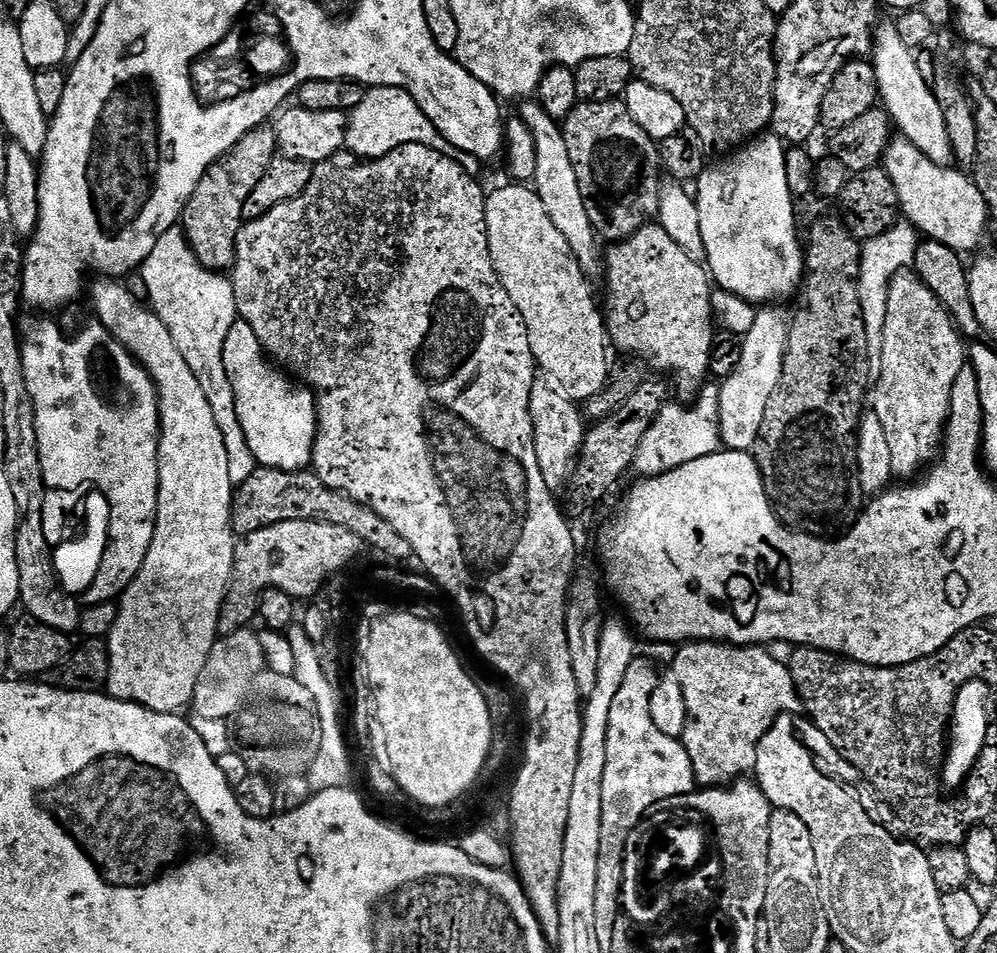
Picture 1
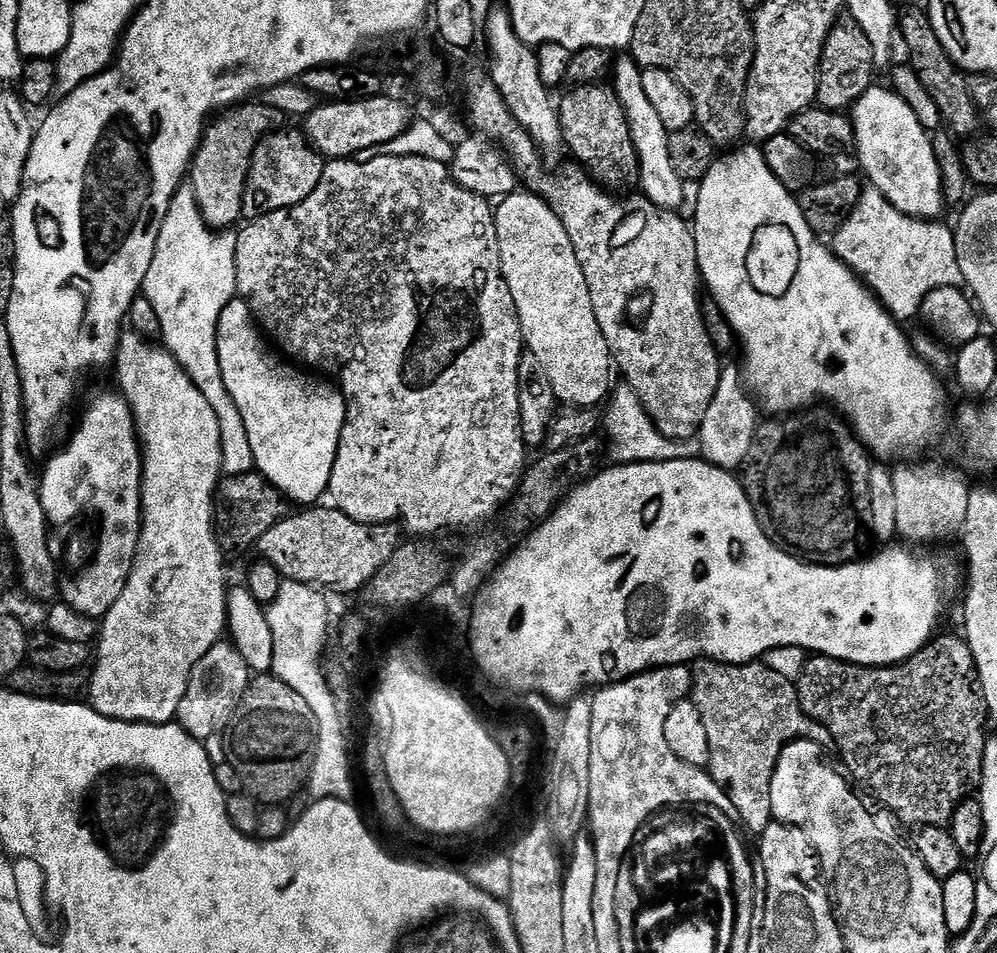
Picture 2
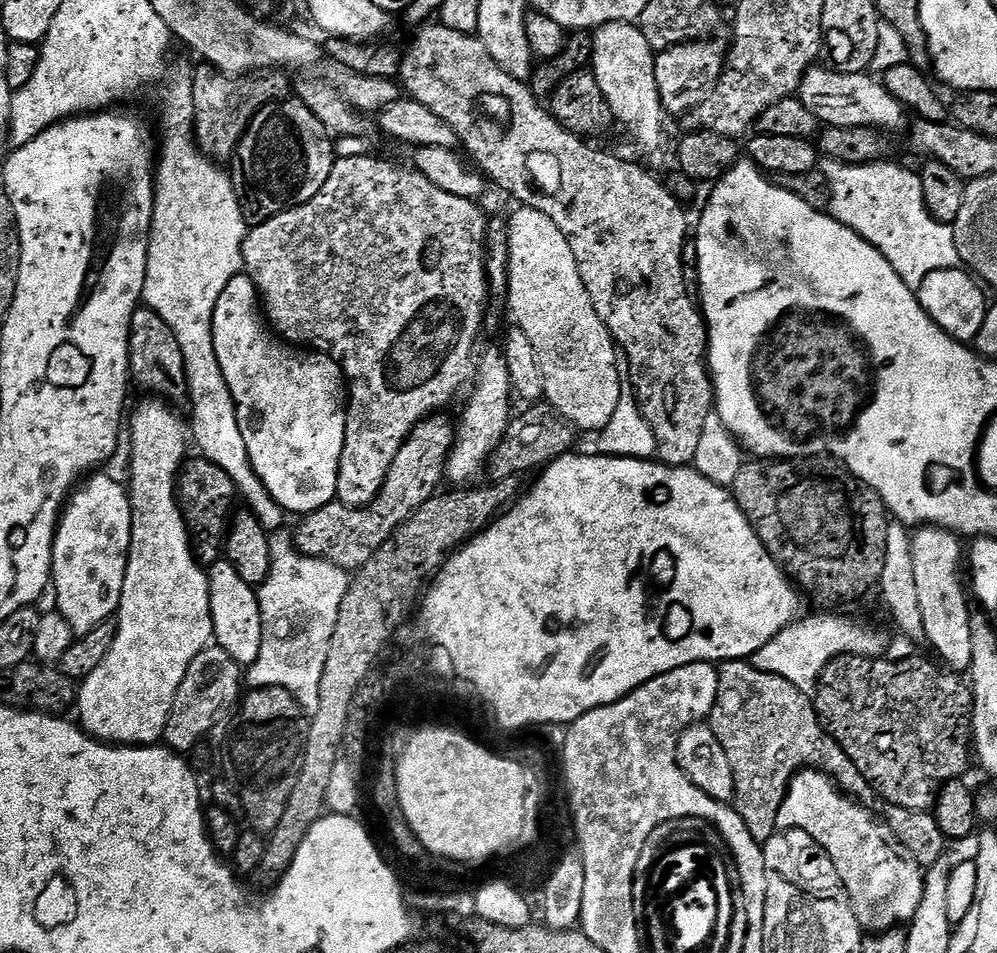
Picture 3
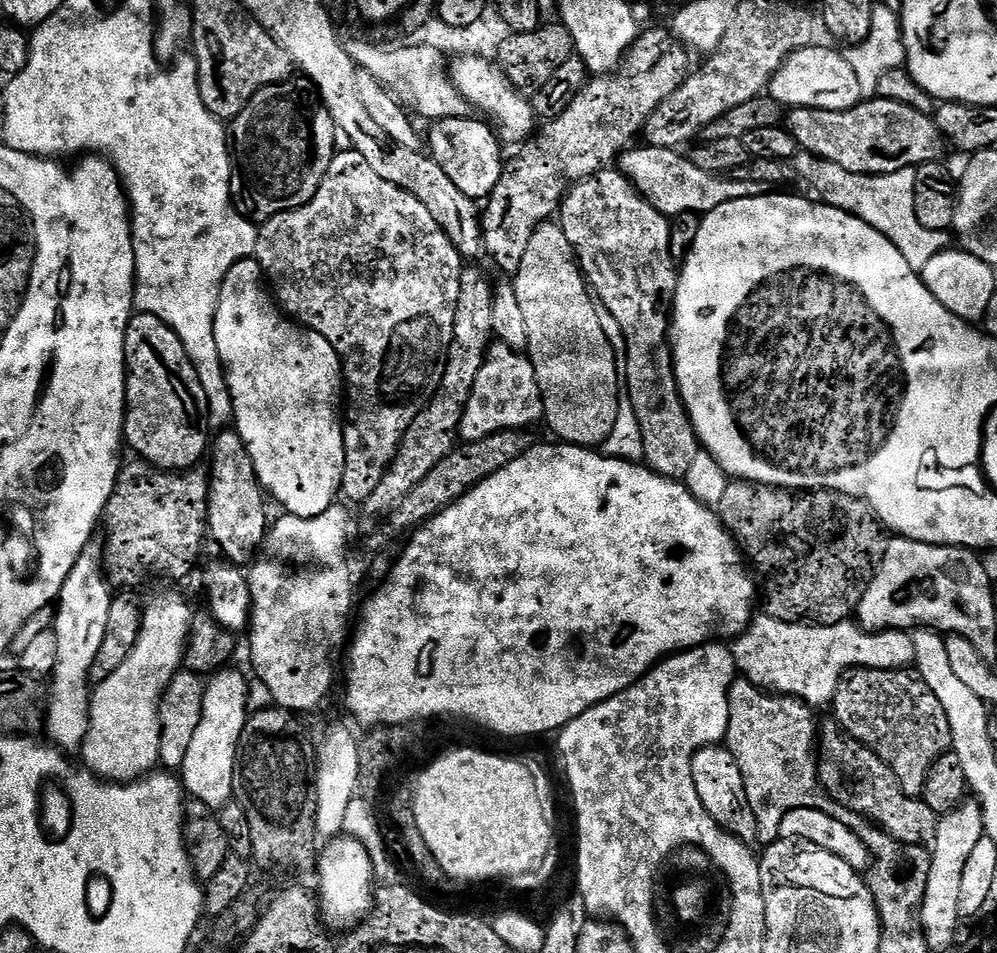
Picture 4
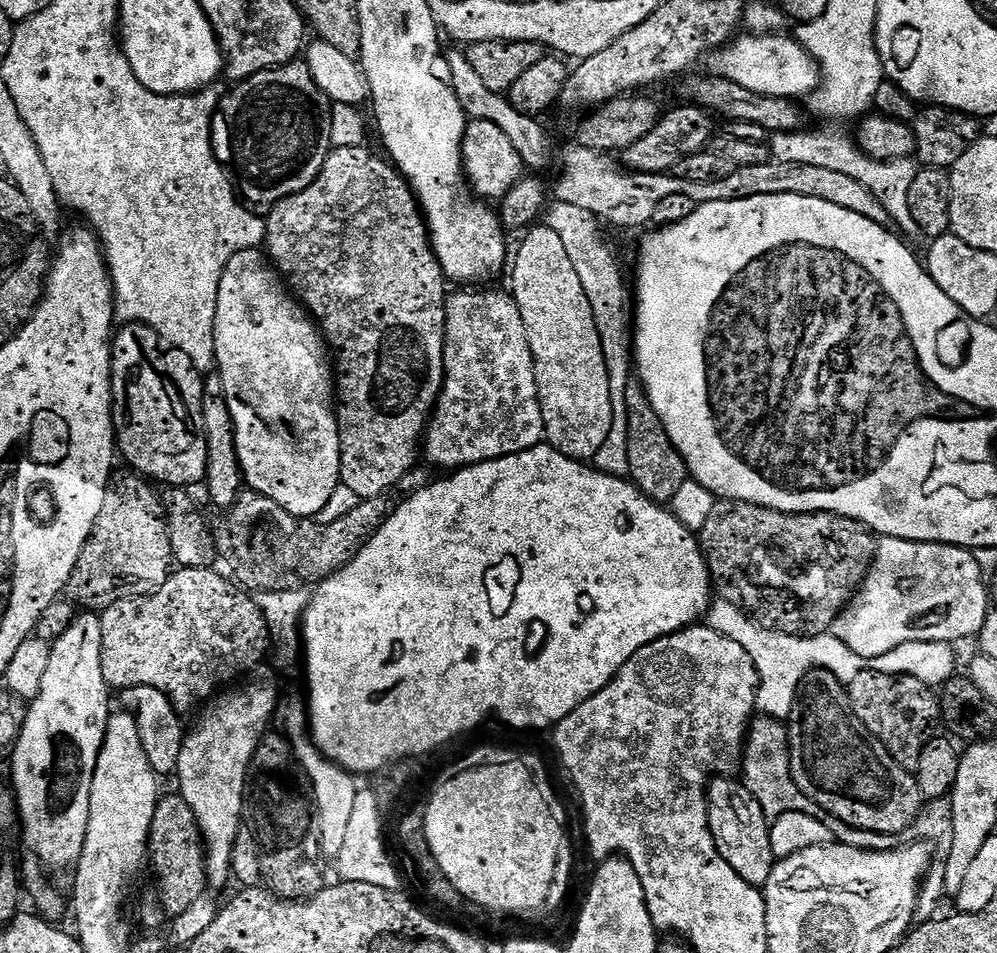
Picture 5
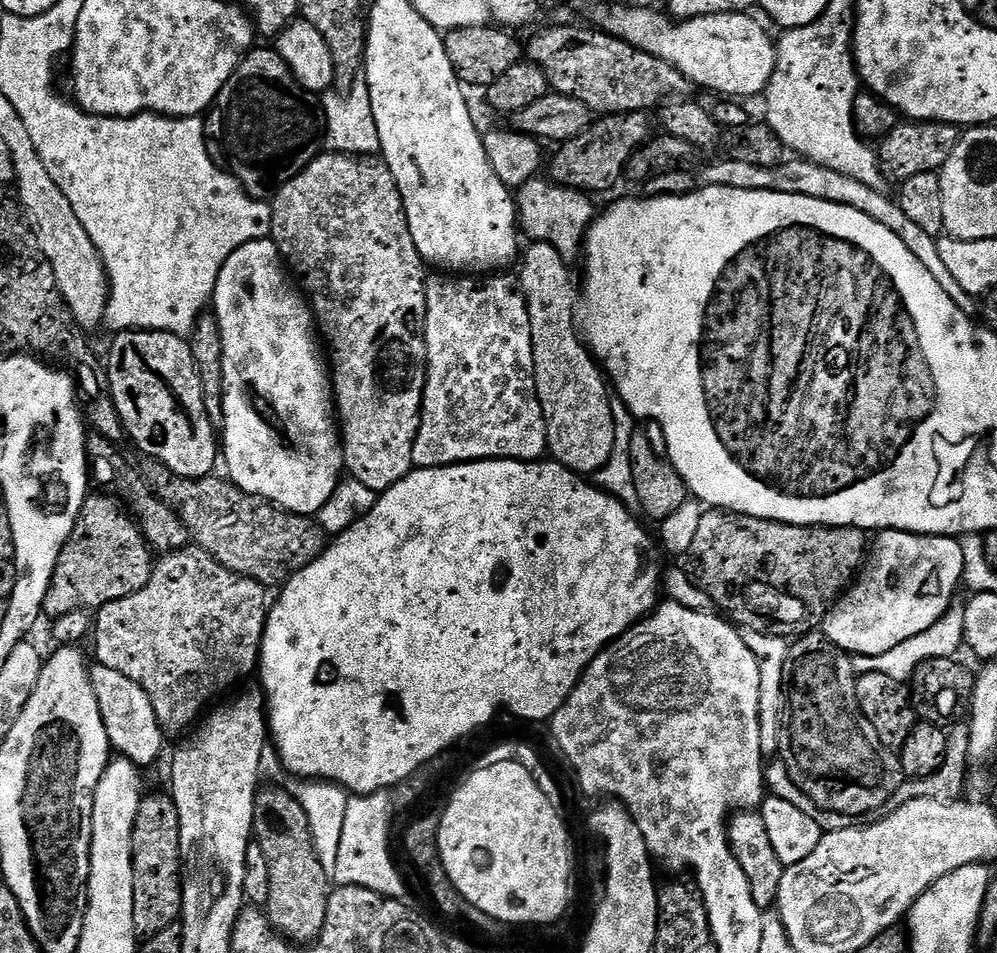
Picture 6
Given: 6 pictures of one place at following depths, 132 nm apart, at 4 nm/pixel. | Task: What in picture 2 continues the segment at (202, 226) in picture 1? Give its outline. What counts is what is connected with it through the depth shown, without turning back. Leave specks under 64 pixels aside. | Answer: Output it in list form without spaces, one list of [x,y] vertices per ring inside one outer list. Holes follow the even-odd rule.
[[[241,102],[223,109],[205,127],[200,147],[192,157],[190,187],[198,198],[202,218],[213,230],[228,230],[241,223],[244,214],[244,191],[248,185],[248,175],[256,147],[270,133],[285,127],[286,117],[283,112],[270,108],[263,102],[252,103],[256,102]]]

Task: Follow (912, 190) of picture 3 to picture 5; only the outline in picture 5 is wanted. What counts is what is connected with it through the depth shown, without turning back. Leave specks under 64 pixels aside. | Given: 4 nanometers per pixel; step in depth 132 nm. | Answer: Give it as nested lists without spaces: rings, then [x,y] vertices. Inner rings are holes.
[[[808,131],[775,133],[770,140],[771,159],[778,161],[780,164],[822,166],[825,170],[834,170],[837,174],[846,174],[847,177],[854,178],[854,182],[860,182],[866,190],[870,190],[870,194],[888,211],[889,221],[893,225],[896,223],[897,226],[895,225],[895,227],[905,237],[917,235],[918,231],[907,205],[907,194],[917,173],[915,167],[904,168],[908,166],[905,166],[899,160],[885,162],[870,158],[860,149],[859,143],[853,137],[851,140],[850,137],[843,136],[840,132]]]

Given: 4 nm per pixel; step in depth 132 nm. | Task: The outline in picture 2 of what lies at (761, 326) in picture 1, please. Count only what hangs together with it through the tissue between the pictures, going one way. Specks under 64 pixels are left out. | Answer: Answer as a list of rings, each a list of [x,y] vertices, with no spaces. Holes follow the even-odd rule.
[[[728,367],[721,371],[718,390],[714,390],[714,402],[710,402],[710,410],[706,410],[706,418],[702,418],[698,433],[700,448],[704,451],[701,452],[703,459],[714,466],[729,470],[739,469],[748,459],[758,427],[758,404],[746,383],[745,373],[741,369],[740,372],[736,368]]]

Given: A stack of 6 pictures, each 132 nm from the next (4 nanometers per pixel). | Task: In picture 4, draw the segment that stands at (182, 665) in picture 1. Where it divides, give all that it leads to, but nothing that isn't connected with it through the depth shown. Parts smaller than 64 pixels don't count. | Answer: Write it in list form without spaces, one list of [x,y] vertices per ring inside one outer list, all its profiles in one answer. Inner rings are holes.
[[[160,592],[142,608],[140,633],[128,657],[107,678],[91,689],[88,701],[88,729],[79,755],[84,755],[83,767],[109,782],[138,780],[160,764],[160,699],[168,684],[181,671],[186,660],[188,638],[192,631],[192,608],[176,592]]]

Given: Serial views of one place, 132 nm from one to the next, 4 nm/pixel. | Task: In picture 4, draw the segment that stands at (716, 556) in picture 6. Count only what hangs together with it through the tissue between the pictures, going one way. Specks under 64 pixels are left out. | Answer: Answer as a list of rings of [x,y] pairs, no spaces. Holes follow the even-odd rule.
[[[733,479],[726,486],[718,515],[724,531],[732,535],[737,548],[762,581],[763,611],[787,624],[830,626],[851,621],[867,587],[882,566],[882,558],[886,558],[890,539],[876,512],[865,500],[830,490],[798,492]]]

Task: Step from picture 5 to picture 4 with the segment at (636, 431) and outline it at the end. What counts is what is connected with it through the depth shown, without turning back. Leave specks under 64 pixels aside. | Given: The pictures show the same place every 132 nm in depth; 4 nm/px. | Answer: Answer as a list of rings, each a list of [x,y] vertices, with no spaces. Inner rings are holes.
[[[605,170],[589,180],[582,180],[568,189],[558,213],[560,229],[566,234],[576,254],[585,281],[602,307],[614,314],[626,340],[626,374],[630,402],[642,426],[643,463],[660,476],[683,481],[686,470],[702,451],[700,439],[680,400],[680,387],[676,385],[676,367],[672,364],[670,343],[670,317],[676,295],[678,264],[672,260],[670,250],[671,226],[669,217],[650,206],[633,184],[619,170]]]

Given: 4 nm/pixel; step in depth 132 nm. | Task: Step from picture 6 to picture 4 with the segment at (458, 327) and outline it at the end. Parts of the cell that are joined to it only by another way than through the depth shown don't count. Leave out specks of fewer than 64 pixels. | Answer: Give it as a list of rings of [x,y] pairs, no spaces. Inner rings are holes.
[[[499,342],[493,343],[484,355],[482,368],[474,381],[474,390],[470,390],[470,402],[466,402],[466,410],[462,414],[459,439],[467,442],[499,432],[528,430],[531,424],[543,420],[544,403],[532,361],[524,352],[515,352]]]

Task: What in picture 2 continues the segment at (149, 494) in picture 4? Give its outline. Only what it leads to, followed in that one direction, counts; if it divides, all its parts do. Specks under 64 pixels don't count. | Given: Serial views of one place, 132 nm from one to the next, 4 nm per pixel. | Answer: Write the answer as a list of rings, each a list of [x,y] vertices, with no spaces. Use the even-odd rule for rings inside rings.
[[[255,470],[243,472],[240,476],[225,475],[218,489],[218,520],[221,525],[228,524],[227,555],[240,556],[251,548],[253,551],[259,545],[262,534],[284,519],[284,504],[286,500],[282,493]]]

